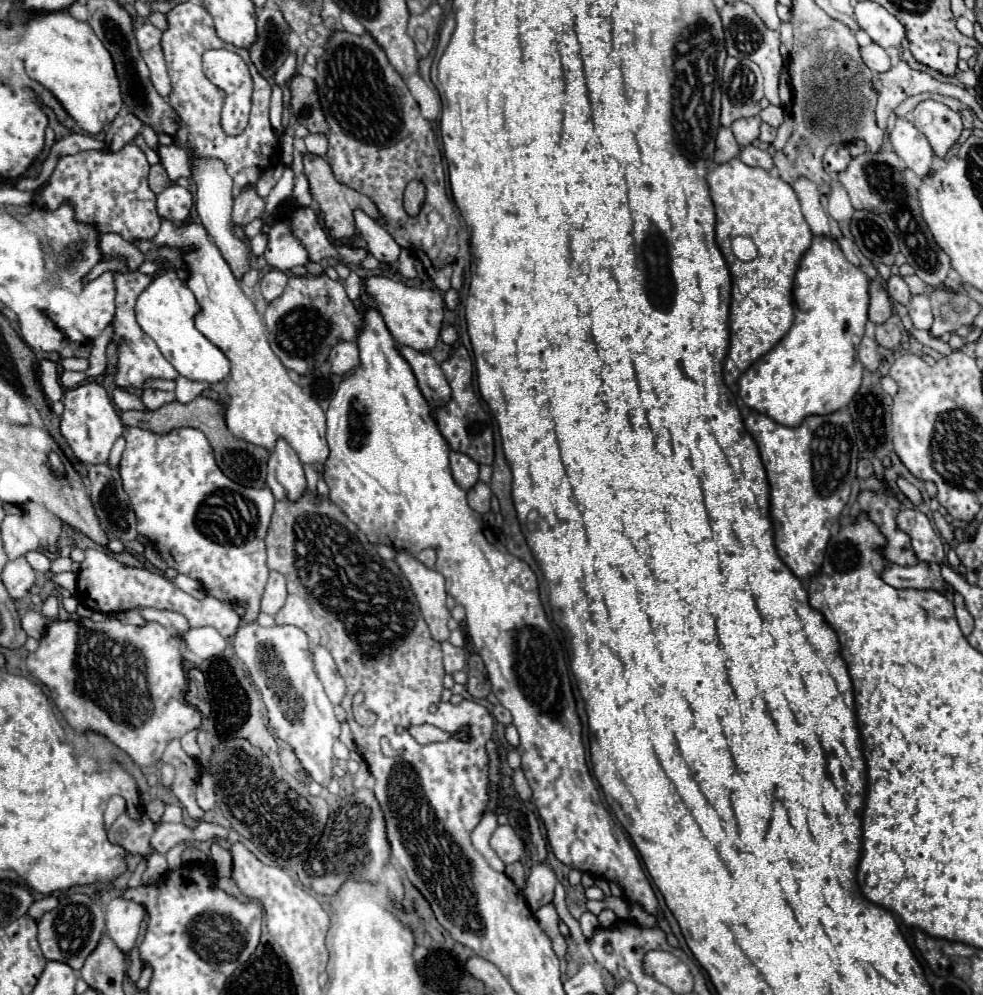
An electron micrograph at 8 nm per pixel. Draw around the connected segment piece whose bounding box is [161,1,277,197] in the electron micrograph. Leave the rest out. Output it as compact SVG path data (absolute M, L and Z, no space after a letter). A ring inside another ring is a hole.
M193 1L179 3L165 17L167 17L167 29L163 31L163 37L161 37L161 49L165 53L165 63L167 63L171 85L173 85L169 103L179 113L179 121L181 121L181 129L177 131L177 143L181 143L189 155L221 159L227 167L227 173L233 177L233 195L237 197L247 183L255 185L261 173L267 167L275 165L277 161L277 137L273 135L273 129L269 123L271 85L257 73L257 69L253 67L249 59L247 49L233 47L217 37L213 19L201 3L193 3ZM209 49L227 49L241 55L253 79L251 119L249 119L247 129L239 133L237 137L229 137L221 129L221 105L223 105L225 93L217 85L209 83L201 71L201 57Z

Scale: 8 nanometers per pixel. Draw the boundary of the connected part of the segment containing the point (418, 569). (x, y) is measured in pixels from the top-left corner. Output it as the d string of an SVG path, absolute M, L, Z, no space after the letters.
M397 553L395 561L399 563L403 575L411 583L411 589L417 597L417 603L421 607L421 615L427 621L431 635L435 641L443 643L449 639L447 621L451 617L449 609L445 607L445 579L435 569L427 569L423 563L419 563L411 553Z

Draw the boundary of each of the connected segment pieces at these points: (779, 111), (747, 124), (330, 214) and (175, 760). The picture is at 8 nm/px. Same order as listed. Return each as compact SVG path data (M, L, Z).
M769 105L767 109L763 109L763 111L759 113L759 117L761 117L763 123L769 123L769 125L773 125L773 127L779 127L779 125L783 123L783 119L785 119L785 111L783 111L783 107L773 107L773 105Z
M759 117L737 119L737 123L731 125L731 131L733 131L737 143L739 143L741 147L745 147L745 145L751 145L751 143L759 137L759 125L761 125Z
M305 153L303 155L303 173L309 181L309 191L311 191L311 197L319 203L319 209L323 213L323 223L325 223L325 229L327 233L333 237L333 239L347 239L347 237L353 237L355 235L355 221L353 221L353 211L355 209L363 209L369 217L373 219L379 219L379 211L375 207L375 203L361 195L359 191L353 191L351 187L345 187L343 183L335 181L333 173L331 173L331 167L325 159L317 157L317 155L311 155L311 153Z
M173 739L169 743L169 747L165 749L163 757L161 757L163 763L171 763L175 769L177 769L177 777L175 777L175 783L173 783L173 793L175 797L183 803L183 807L187 809L189 817L199 821L203 819L205 811L195 803L195 787L201 779L201 767L199 767L199 761L189 757L183 749L181 749L181 743L179 739Z

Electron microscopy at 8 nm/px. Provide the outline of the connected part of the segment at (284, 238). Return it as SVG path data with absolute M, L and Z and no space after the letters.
M281 217L269 229L269 245L265 251L265 259L271 267L279 271L289 271L295 265L305 265L309 261L309 253L303 243L293 235L289 217Z

